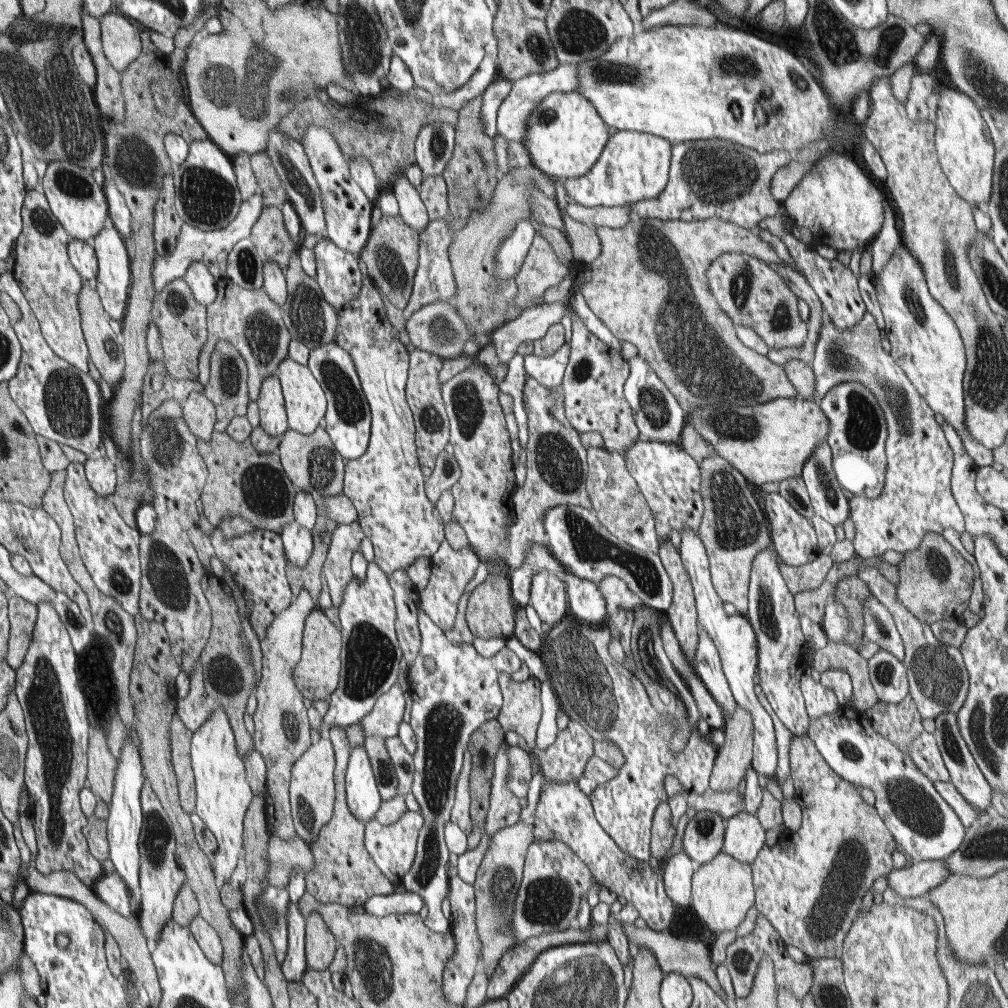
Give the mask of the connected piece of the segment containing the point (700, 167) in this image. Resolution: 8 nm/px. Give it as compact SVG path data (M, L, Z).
M712 138L710 140L686 140L671 146L669 179L665 189L652 199L630 203L635 218L645 217L658 220L724 219L745 229L753 230L766 216L774 214L774 202L770 185L773 176L793 160L793 154L786 151L760 153L730 140Z

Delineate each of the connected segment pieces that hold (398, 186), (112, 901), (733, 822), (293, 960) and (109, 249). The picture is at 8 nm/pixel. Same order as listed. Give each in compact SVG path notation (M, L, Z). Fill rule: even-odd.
M403 172L395 178L393 193L399 204L399 215L402 220L420 233L428 226L429 214L426 205L420 198L419 189L411 185Z
M118 873L105 875L104 880L100 880L96 884L94 892L116 912L132 919L133 908L129 897L130 891L126 889L126 883L122 881L122 877Z
M742 811L728 820L723 851L740 862L751 864L766 842L765 830L755 815Z
M297 902L287 906L287 935L288 952L281 962L283 975L287 982L298 982L307 971L307 958L305 953L305 919Z
M108 220L106 227L91 241L98 254L99 276L94 282L104 311L109 318L122 322L127 310L131 286L131 250L125 246L124 238L113 222Z

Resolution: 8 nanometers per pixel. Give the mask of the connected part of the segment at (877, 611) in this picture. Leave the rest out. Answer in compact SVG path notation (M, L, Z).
M870 595L863 604L863 637L891 652L903 662L905 648L891 612L874 596Z

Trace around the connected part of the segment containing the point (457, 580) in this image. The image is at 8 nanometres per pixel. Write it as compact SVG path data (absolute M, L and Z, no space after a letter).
M446 540L442 542L438 551L431 556L429 581L421 591L418 591L419 608L420 612L428 615L432 622L443 631L450 630L454 626L458 601L462 598L466 584L474 578L478 564L480 564L480 558L472 546L456 550Z

